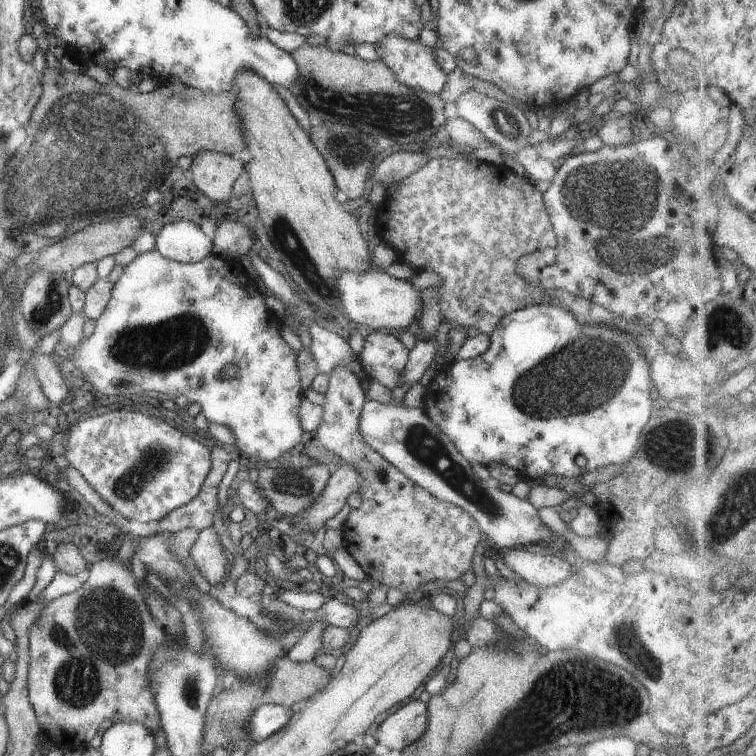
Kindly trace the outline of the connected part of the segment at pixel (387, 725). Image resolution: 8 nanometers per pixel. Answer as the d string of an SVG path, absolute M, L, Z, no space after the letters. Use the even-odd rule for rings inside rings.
M420 699L398 708L377 727L375 739L379 743L379 750L402 751L423 735L428 720L427 704Z

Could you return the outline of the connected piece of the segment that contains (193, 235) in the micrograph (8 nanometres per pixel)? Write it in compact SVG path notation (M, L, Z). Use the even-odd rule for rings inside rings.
M179 220L166 224L156 234L156 250L170 260L196 264L213 253L213 240L200 226L189 220Z

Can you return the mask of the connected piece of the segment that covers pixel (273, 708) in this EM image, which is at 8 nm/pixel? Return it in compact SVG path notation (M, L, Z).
M274 703L262 704L248 720L248 735L252 743L266 740L280 730L290 719L288 707Z

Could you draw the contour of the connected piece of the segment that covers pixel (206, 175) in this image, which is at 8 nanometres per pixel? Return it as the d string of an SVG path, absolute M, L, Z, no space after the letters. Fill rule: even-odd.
M200 150L193 157L189 177L198 190L213 202L232 198L232 188L240 176L243 162L232 155L214 150Z

